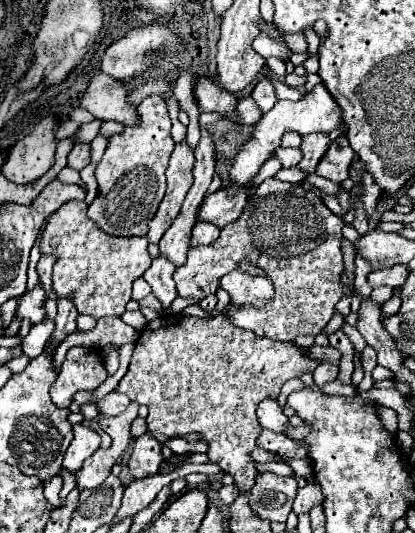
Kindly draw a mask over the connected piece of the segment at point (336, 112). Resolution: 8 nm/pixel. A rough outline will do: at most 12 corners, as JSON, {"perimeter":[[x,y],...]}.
{"perimeter":[[319,82],[279,100],[229,170],[233,194],[275,156],[283,132],[329,134],[343,110]]}

